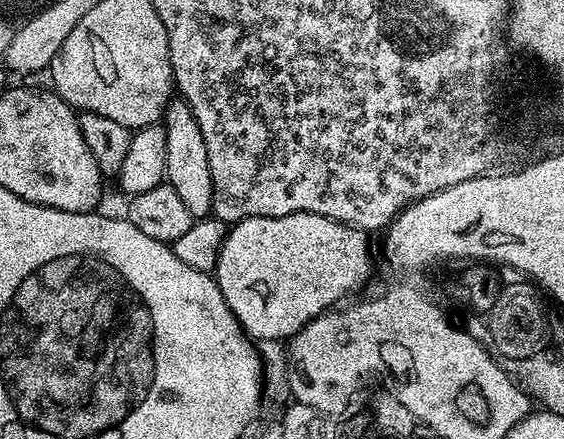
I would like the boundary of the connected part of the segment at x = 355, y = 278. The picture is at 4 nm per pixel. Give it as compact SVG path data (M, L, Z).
M316 213L241 219L227 230L226 238L218 248L218 264L212 274L218 282L220 293L224 295L224 301L228 303L228 309L251 340L286 341L335 305L359 294L357 291L369 281L370 274L374 271L374 259L370 256L370 239L371 236L359 227L320 217Z

